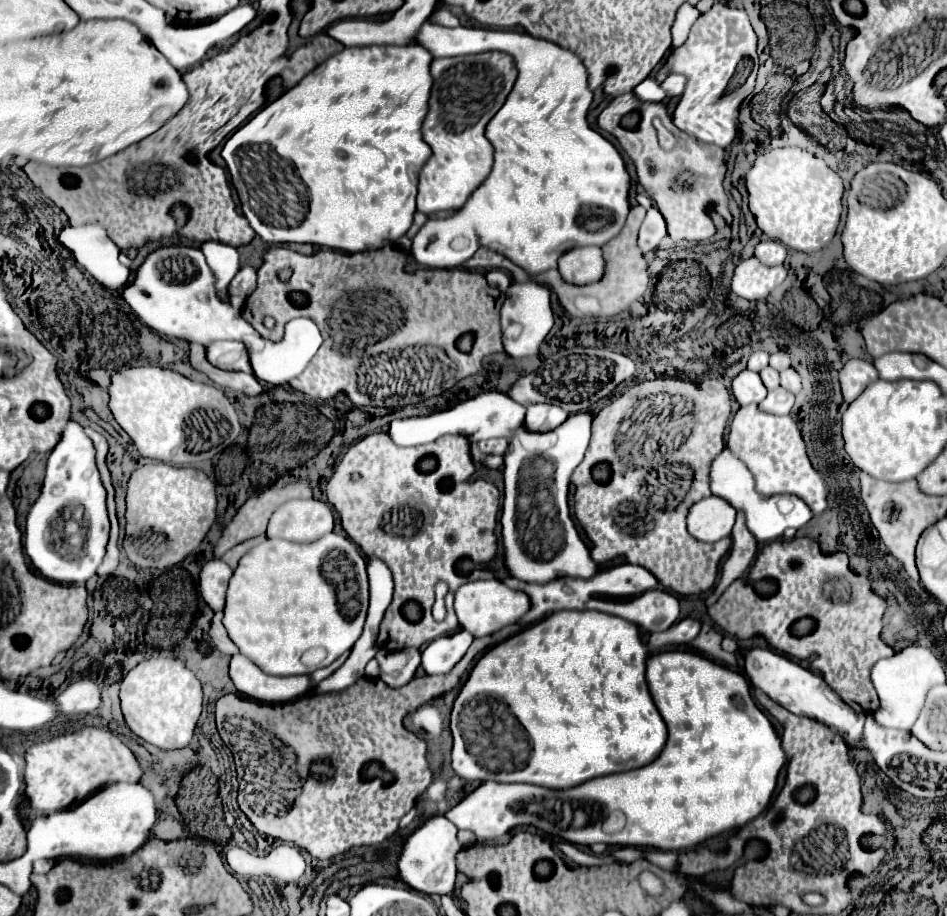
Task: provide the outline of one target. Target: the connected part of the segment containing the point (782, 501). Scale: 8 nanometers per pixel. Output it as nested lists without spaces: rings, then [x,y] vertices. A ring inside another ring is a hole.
[[[728,447],[712,461],[712,471],[710,471],[710,479],[712,479],[712,493],[714,495],[722,495],[722,499],[730,501],[736,509],[742,509],[746,513],[746,525],[750,529],[750,533],[760,541],[760,543],[768,543],[774,541],[778,537],[792,539],[800,527],[804,527],[814,513],[810,513],[810,507],[796,495],[772,495],[772,497],[762,497],[756,493],[754,489],[754,479],[752,473],[748,471],[748,467],[734,457]]]

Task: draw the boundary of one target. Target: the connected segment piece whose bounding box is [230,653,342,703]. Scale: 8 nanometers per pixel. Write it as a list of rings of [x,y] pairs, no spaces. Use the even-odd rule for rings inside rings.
[[[236,653],[230,661],[230,677],[236,685],[236,689],[240,693],[244,693],[246,697],[250,699],[256,699],[256,701],[262,701],[262,703],[288,703],[288,701],[294,701],[306,693],[310,693],[322,679],[326,679],[330,673],[334,673],[338,667],[342,665],[342,657],[332,663],[330,667],[324,667],[324,669],[318,669],[314,671],[312,675],[292,675],[292,677],[274,677],[274,675],[266,675],[256,663],[252,663],[250,659],[246,659],[244,655]]]

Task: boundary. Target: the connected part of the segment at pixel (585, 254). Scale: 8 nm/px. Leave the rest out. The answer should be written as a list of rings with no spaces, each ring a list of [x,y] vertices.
[[[580,247],[560,257],[558,271],[562,279],[566,279],[566,283],[596,283],[596,279],[602,279],[606,271],[606,259],[600,247]]]

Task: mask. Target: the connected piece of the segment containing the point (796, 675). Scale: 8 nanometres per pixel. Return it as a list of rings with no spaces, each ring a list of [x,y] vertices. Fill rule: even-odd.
[[[748,649],[742,653],[744,659],[744,671],[748,679],[754,683],[754,687],[760,687],[772,701],[780,703],[794,715],[816,719],[830,729],[836,729],[838,735],[846,739],[848,745],[858,743],[862,739],[862,727],[864,727],[864,715],[858,715],[850,705],[846,705],[820,675],[814,675],[812,671],[800,667],[798,663],[786,659],[784,655],[770,651],[770,649]]]

